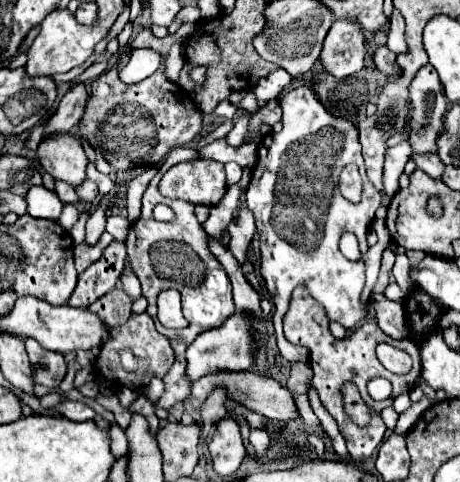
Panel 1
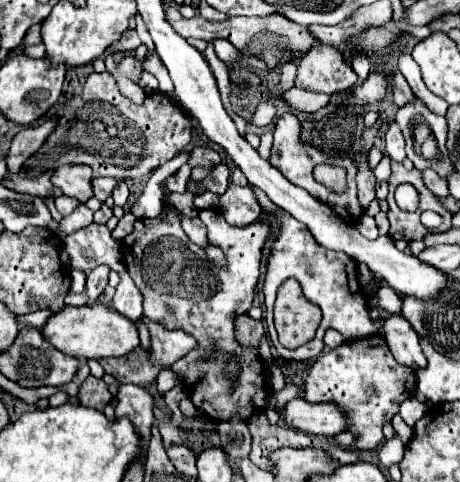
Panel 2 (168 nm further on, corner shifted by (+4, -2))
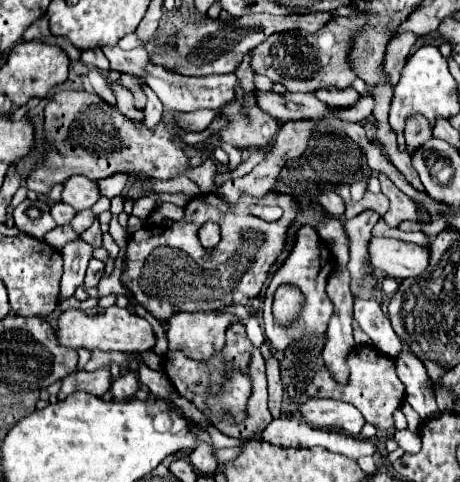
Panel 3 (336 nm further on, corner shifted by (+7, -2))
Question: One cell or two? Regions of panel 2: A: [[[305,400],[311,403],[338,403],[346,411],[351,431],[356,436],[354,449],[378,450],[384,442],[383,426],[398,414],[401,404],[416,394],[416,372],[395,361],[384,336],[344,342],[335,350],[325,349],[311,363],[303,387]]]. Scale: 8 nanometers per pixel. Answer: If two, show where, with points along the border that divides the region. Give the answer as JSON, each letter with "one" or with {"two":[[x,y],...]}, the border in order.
{"A":"one"}

